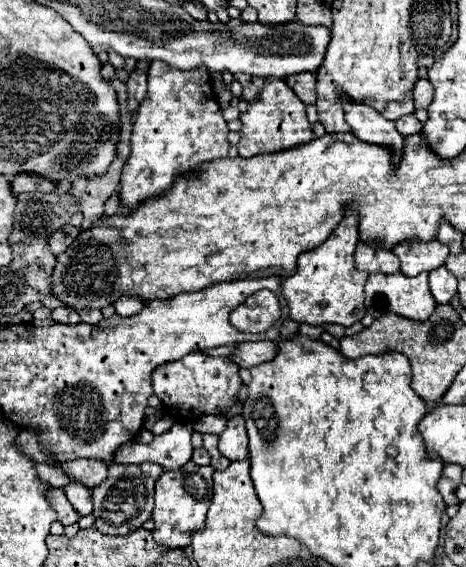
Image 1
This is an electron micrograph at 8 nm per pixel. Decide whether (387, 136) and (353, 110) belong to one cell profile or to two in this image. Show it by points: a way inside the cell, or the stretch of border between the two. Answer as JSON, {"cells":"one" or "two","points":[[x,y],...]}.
{"cells":"one","points":[[369,137]]}

